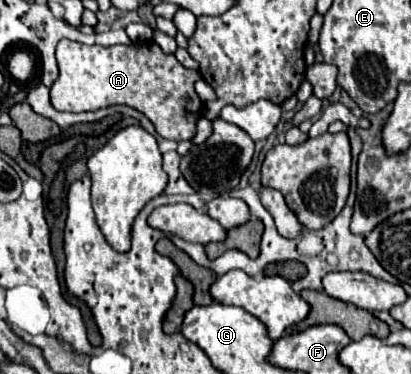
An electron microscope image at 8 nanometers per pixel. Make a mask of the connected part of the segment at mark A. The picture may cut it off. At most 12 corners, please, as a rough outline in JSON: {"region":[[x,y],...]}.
{"region":[[60,40],[60,112],[126,104],[190,140],[200,78],[154,40]]}

